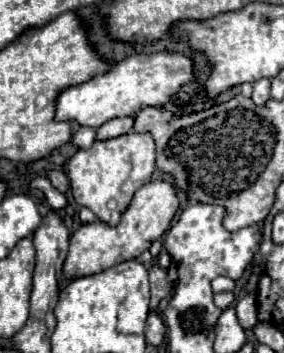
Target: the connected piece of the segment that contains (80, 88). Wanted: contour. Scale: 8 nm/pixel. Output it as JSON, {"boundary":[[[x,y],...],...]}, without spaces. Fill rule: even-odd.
{"boundary":[[[134,54],[110,66],[110,70],[104,74],[98,74],[82,84],[64,88],[56,100],[54,120],[98,128],[112,118],[136,116],[146,106],[162,106],[170,102],[170,98],[190,80],[194,80],[194,66],[192,60],[184,54]]]}

